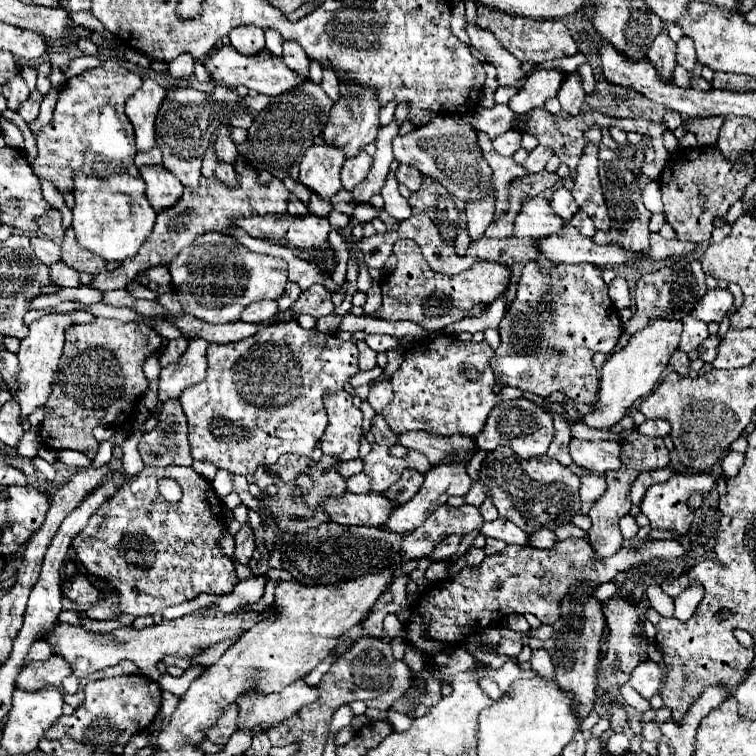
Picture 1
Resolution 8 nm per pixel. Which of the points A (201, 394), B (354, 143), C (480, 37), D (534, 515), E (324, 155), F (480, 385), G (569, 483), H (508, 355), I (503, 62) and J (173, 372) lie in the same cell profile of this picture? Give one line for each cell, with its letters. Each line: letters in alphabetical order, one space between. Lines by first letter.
A
B
C I
D G
E
F
H
J

